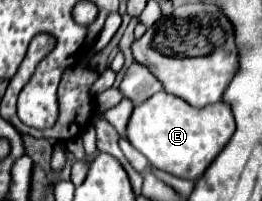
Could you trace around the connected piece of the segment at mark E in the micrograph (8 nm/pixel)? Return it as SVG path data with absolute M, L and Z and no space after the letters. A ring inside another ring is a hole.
M159 91L133 109L127 127L127 139L149 159L151 167L167 171L181 179L197 181L229 143L233 131L235 121L231 105L227 105L225 101L197 109L171 93Z

